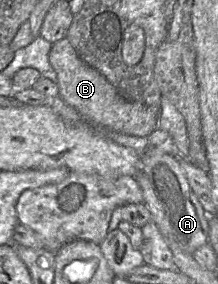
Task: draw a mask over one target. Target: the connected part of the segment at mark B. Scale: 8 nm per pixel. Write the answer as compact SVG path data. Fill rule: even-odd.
M66 37L52 44L49 52L49 62L57 75L59 96L66 104L77 110L92 126L103 126L116 132L137 137L148 137L158 127L157 113L140 102L129 101L123 98L101 73L86 64L78 56Z

